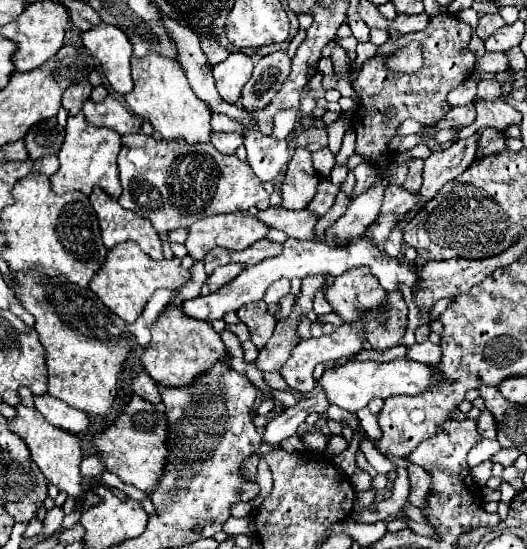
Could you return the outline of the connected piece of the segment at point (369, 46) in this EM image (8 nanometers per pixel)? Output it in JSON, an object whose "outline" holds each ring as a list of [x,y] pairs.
{"outline":[[[370,41],[364,43],[358,43],[356,49],[356,64],[352,69],[352,76],[350,78],[350,84],[353,86],[353,82],[357,78],[357,74],[359,73],[359,68],[361,68],[362,64],[365,60],[372,58],[378,54],[378,47],[371,43]]]}

